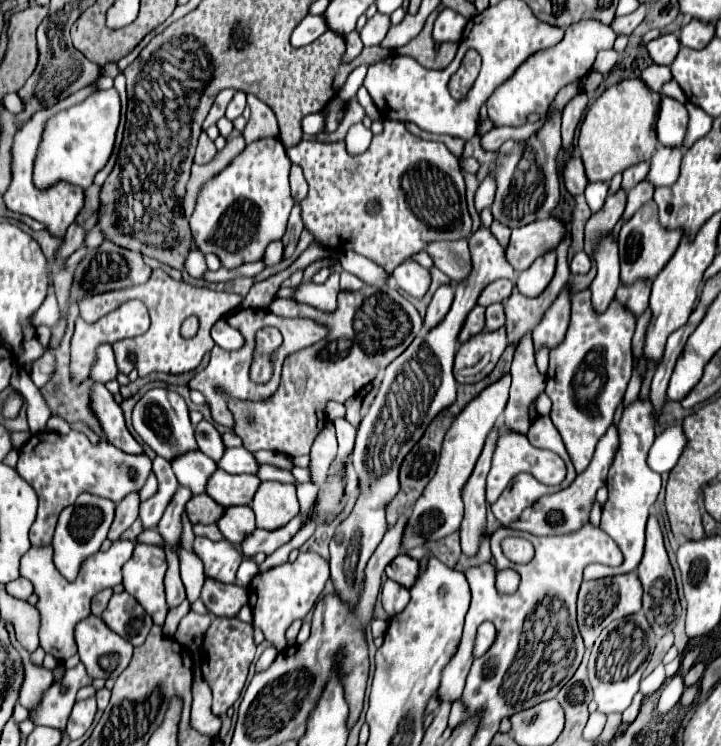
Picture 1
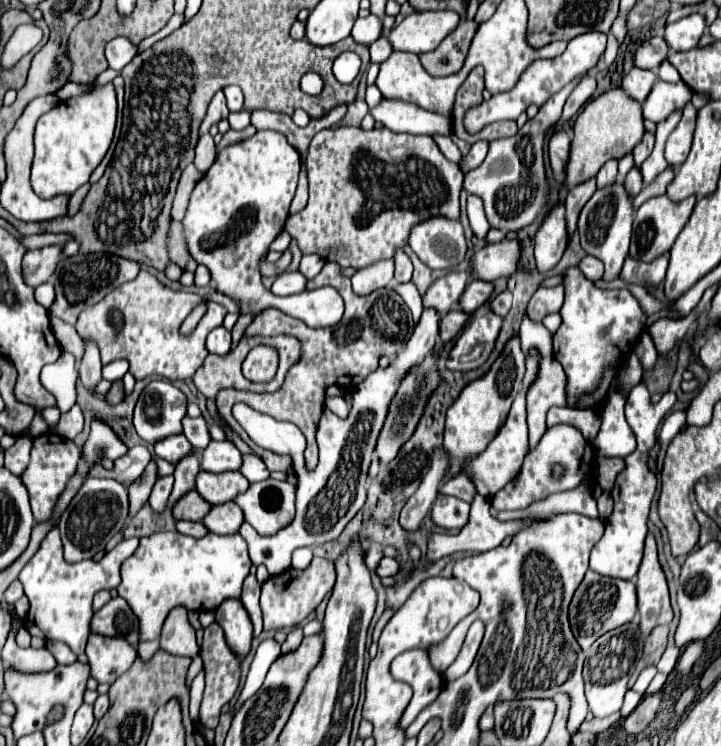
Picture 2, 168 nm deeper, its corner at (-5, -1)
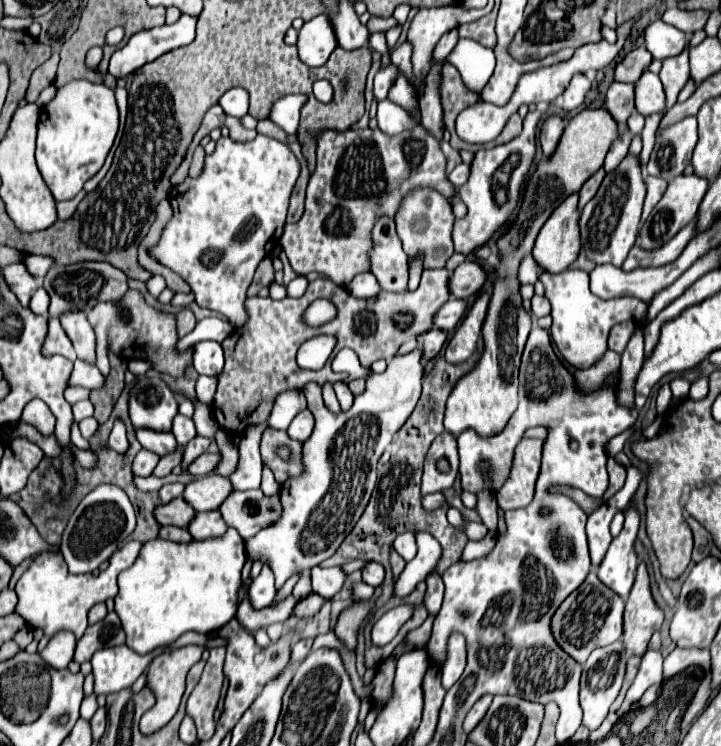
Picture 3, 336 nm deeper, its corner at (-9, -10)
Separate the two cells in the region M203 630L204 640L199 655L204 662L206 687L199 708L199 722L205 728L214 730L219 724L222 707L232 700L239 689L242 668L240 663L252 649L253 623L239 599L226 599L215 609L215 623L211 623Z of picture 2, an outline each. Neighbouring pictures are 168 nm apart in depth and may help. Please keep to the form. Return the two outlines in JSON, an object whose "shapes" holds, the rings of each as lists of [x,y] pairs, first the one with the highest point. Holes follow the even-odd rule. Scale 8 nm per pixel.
{"shapes":[[[[226,599],[215,609],[215,622],[221,625],[236,658],[246,658],[252,649],[253,623],[242,602],[239,599]]],[[[211,623],[210,626],[203,629],[203,643],[199,652],[202,658],[203,670],[206,673],[206,681],[204,692],[202,695],[202,703],[199,708],[199,722],[207,729],[215,729],[219,724],[221,709],[226,703],[229,703],[239,689],[239,677],[241,676],[241,660],[236,658],[235,653],[232,653],[231,647],[226,641],[222,627],[218,623]]]]}

